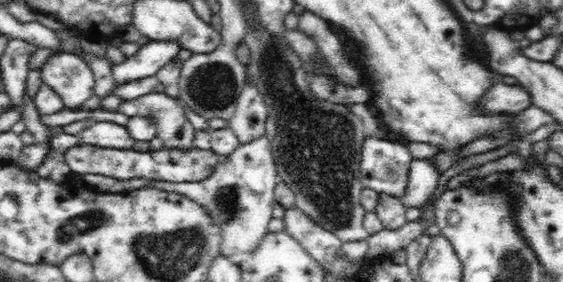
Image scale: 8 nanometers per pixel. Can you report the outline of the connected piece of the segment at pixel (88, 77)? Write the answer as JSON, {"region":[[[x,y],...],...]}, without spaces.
{"region":[[[52,54],[39,70],[43,82],[63,99],[67,108],[81,107],[94,94],[93,71],[78,54]]]}

